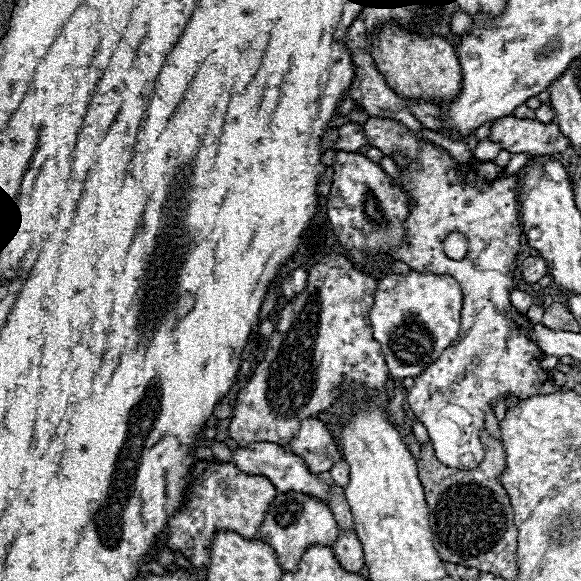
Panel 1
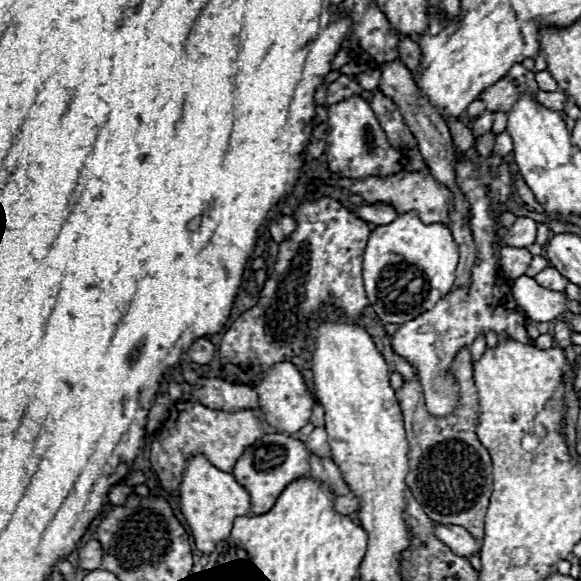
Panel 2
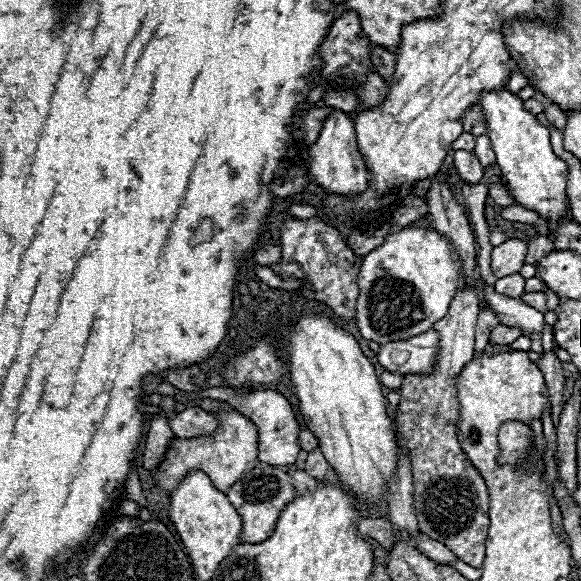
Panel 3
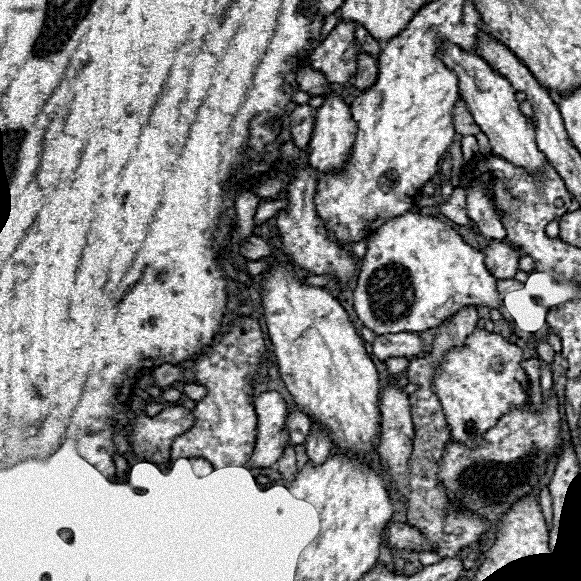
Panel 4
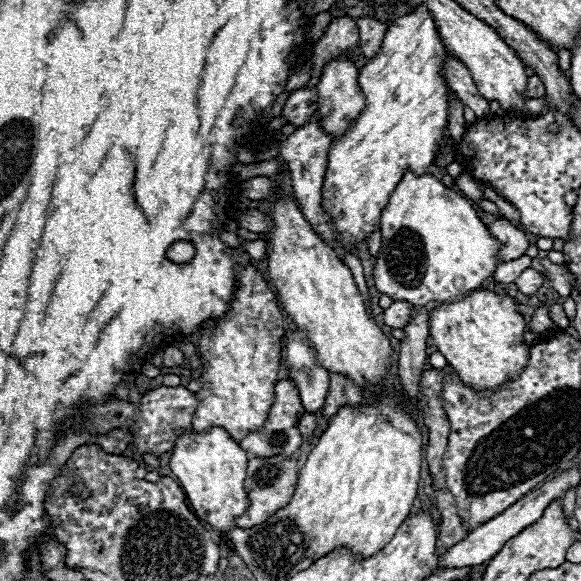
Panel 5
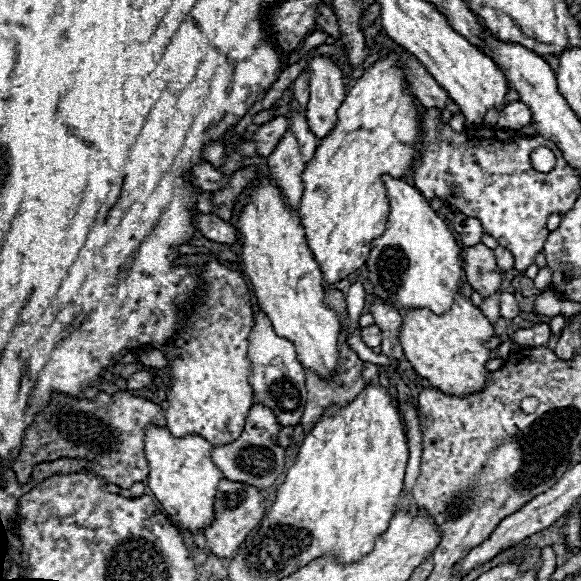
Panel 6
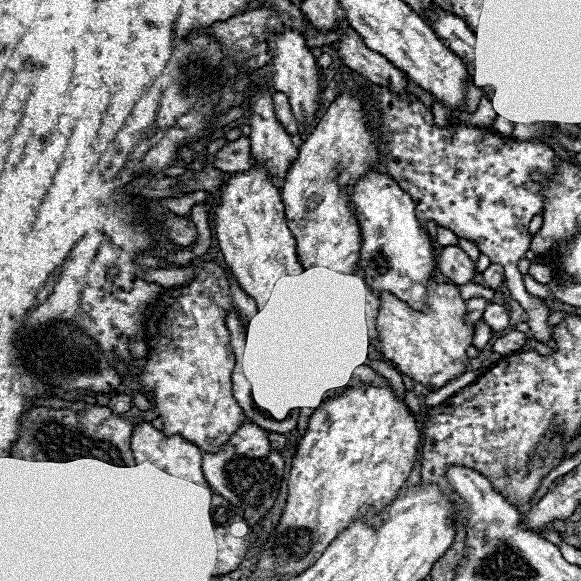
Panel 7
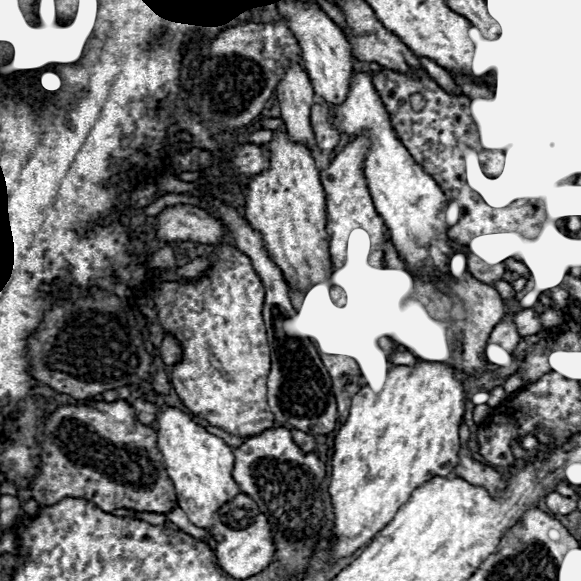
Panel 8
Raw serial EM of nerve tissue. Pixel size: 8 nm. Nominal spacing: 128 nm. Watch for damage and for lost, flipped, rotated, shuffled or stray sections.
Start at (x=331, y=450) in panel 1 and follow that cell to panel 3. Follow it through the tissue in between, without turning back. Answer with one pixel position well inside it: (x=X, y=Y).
(x=279, y=432)

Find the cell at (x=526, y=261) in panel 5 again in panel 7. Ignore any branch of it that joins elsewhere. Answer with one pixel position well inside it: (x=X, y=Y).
(x=483, y=334)

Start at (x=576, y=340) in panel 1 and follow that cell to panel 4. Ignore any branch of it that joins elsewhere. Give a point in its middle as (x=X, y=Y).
(x=418, y=273)

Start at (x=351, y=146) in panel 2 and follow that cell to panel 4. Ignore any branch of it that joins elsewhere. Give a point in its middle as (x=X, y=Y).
(x=335, y=131)

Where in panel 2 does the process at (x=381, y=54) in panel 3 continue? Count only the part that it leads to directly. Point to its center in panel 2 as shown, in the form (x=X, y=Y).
(x=411, y=56)

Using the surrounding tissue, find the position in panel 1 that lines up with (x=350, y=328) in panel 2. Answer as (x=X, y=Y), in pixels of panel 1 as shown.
(x=359, y=377)

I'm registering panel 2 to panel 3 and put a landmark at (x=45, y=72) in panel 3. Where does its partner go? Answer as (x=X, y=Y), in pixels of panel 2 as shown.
(x=57, y=35)

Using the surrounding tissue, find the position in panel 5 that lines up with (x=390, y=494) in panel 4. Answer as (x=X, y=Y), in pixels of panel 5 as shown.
(x=411, y=471)

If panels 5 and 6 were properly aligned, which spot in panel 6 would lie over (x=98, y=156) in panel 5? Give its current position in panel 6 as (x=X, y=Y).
(x=84, y=172)

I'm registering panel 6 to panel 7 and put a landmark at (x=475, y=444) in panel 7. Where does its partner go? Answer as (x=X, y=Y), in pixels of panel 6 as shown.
(x=480, y=438)

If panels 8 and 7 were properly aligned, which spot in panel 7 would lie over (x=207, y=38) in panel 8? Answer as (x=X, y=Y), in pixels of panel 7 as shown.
(x=165, y=34)

